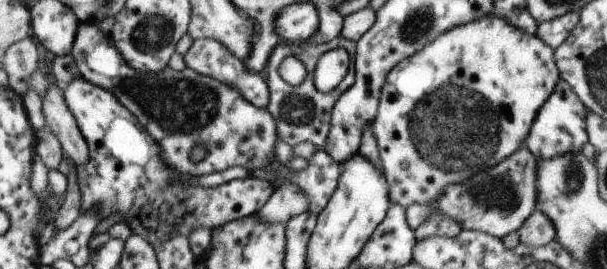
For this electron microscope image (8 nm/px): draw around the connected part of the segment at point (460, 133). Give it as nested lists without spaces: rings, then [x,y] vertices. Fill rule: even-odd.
[[[483,16],[475,22],[465,24],[465,26],[455,26],[449,32],[435,38],[433,42],[429,42],[425,48],[421,48],[413,56],[399,62],[387,74],[387,80],[381,88],[381,98],[376,117],[371,121],[371,130],[373,130],[375,142],[377,142],[381,165],[389,189],[389,202],[405,208],[412,204],[431,204],[445,192],[447,186],[465,182],[463,174],[470,175],[485,172],[485,170],[497,166],[499,162],[503,162],[505,158],[515,154],[523,146],[525,138],[529,136],[531,125],[535,122],[539,109],[547,102],[550,94],[553,94],[559,79],[561,79],[561,75],[555,62],[554,49],[545,44],[536,34],[527,34],[527,32],[507,24],[503,18],[498,16]]]

